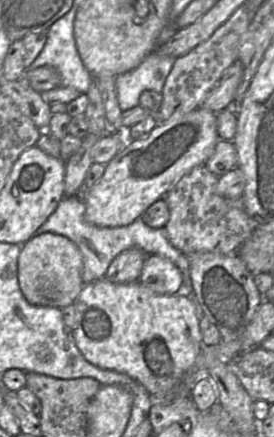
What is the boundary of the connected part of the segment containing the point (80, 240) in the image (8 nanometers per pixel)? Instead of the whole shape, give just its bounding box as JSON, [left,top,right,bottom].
[34,195,193,297]

